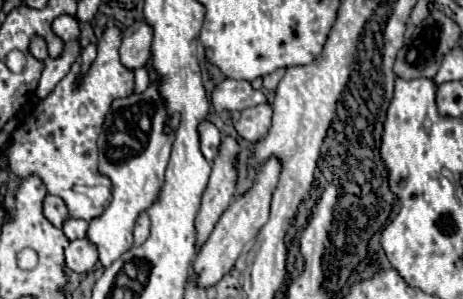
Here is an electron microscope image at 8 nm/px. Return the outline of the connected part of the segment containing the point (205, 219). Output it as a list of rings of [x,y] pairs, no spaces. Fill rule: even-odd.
[[[232,136],[222,138],[216,158],[212,160],[212,174],[210,182],[206,184],[206,194],[202,194],[202,206],[198,210],[196,226],[196,250],[208,240],[214,224],[218,222],[220,214],[230,206],[230,200],[236,192],[236,156],[238,156],[238,142]]]

